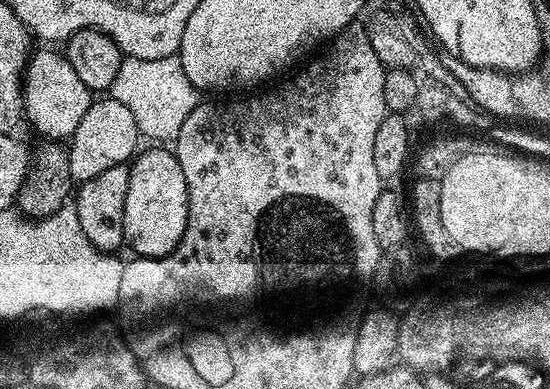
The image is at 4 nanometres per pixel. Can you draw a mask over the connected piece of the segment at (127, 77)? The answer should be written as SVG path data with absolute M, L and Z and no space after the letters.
M176 55L161 59L124 58L118 69L118 77L114 77L110 95L111 98L122 101L126 109L130 109L141 136L145 140L152 139L148 141L175 140L178 129L182 129L182 121L194 113L198 102L198 89L190 77L186 77Z

